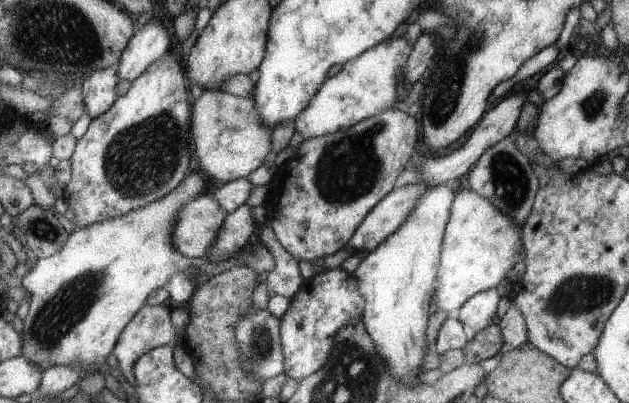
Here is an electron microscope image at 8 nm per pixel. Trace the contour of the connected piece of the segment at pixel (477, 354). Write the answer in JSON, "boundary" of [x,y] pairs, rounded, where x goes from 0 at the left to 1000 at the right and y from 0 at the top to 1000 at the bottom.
{"boundary":[[[789,804],[757,826],[755,836],[744,846],[734,864],[741,901],[762,901],[776,893],[795,873],[800,856],[797,814]]]}

